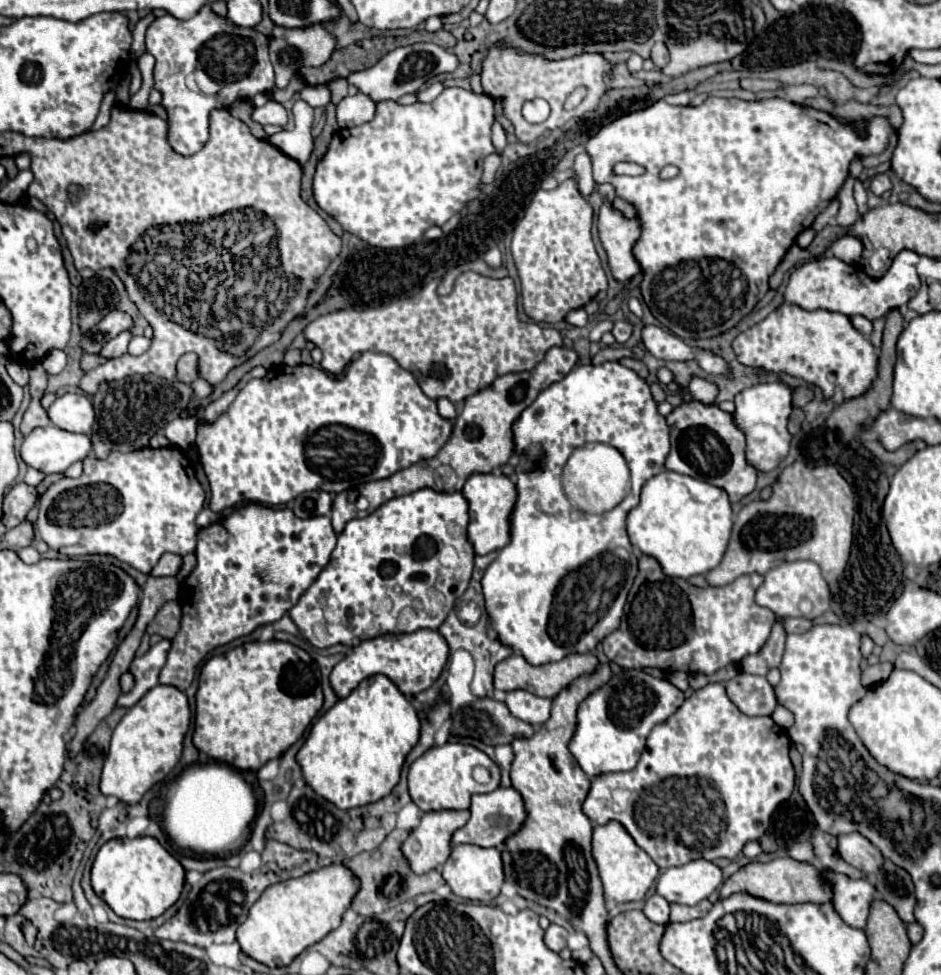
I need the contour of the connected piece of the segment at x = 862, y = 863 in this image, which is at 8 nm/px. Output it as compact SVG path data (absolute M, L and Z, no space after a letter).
M840 834L836 852L844 862L866 874L876 874L884 862L882 852L862 834Z

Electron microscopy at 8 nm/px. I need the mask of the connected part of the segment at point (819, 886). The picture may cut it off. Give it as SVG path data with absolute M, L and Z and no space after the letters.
M788 856L776 858L766 864L754 862L754 864L744 866L742 870L738 870L734 876L730 876L724 882L724 886L720 890L720 900L728 898L730 894L736 894L736 892L754 894L754 898L766 898L768 902L774 902L774 904L802 904L802 902L824 904L832 896L828 882L820 876L820 870L814 864L796 862Z

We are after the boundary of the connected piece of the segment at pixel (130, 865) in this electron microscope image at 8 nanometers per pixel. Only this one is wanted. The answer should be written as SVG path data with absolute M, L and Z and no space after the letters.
M114 838L98 850L90 872L90 884L118 916L152 920L178 900L184 886L184 874L182 864L170 856L156 838Z

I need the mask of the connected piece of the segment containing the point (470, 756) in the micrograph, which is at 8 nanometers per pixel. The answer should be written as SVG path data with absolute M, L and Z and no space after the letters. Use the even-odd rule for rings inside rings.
M446 742L444 746L430 748L424 752L408 772L408 794L412 802L422 810L422 812L432 812L432 810L468 810L470 808L470 798L472 794L478 792L490 792L494 790L492 784L500 782L500 770L498 766L478 748L466 746L466 744L452 744ZM476 766L484 766L492 774L490 784L478 784L472 778L472 770Z

